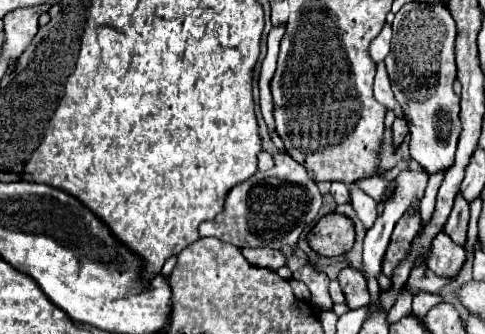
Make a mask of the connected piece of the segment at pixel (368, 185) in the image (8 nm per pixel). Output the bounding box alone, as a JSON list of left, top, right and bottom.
[355,159,422,203]

